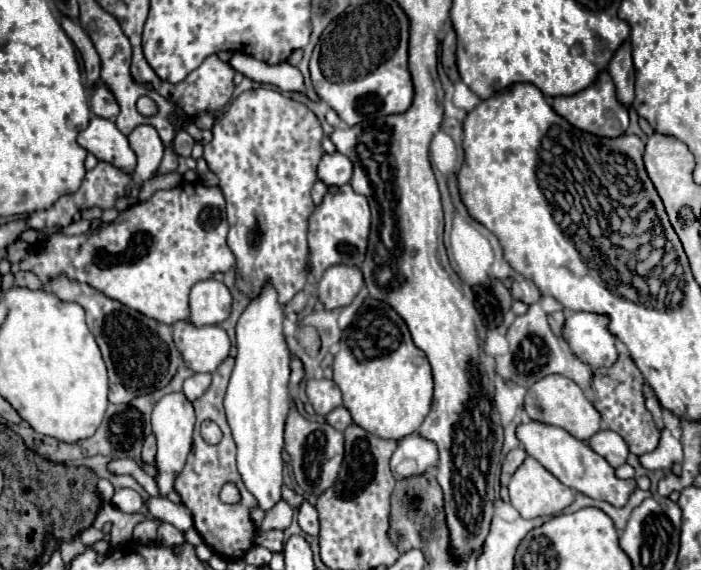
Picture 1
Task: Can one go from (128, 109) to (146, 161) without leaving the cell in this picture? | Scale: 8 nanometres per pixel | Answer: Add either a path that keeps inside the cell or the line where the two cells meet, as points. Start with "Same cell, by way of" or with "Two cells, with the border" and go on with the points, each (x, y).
Two cells, with the border (127, 135), (141, 124), (150, 124), (157, 129), (165, 145), (165, 151), (164, 158), (156, 174)

